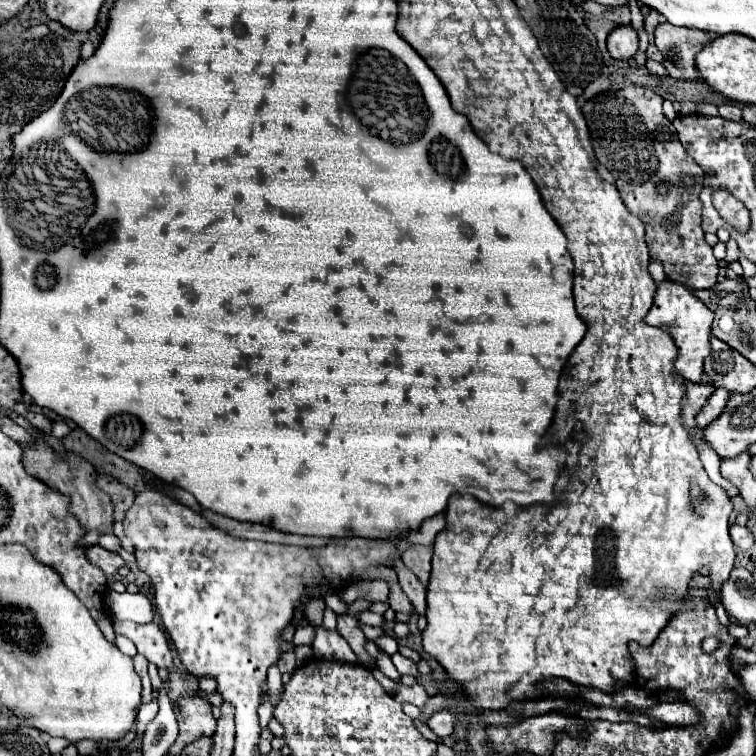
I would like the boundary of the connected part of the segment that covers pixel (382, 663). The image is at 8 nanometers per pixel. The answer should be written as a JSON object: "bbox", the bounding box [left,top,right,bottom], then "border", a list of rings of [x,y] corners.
{"bbox":[376,649,401,681],"border":[[[380,649],[380,657],[376,660],[376,667],[393,681],[400,681],[401,675],[391,661],[391,657]]]}

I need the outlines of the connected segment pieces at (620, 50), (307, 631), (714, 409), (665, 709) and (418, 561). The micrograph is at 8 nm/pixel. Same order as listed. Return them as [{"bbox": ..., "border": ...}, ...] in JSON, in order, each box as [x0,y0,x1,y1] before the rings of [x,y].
[{"bbox":[608,25,638,59],"border":[[[618,25],[608,35],[608,51],[614,59],[634,57],[638,51],[638,33],[632,25]]]},{"bbox":[292,627,314,645],"border":[[[298,627],[292,643],[294,645],[304,645],[304,641],[310,641],[310,645],[312,645],[312,639],[314,639],[314,629],[312,627]]]},{"bbox":[696,389,730,429],"border":[[[716,389],[710,395],[710,399],[704,403],[700,413],[696,415],[696,423],[698,423],[700,429],[704,429],[710,421],[714,421],[714,417],[718,417],[718,413],[722,413],[722,409],[726,407],[728,397],[730,397],[730,393],[726,393],[726,389]]]},{"bbox":[638,701,700,725],"border":[[[674,701],[674,703],[658,703],[654,709],[638,709],[642,713],[654,715],[658,719],[662,719],[668,725],[696,725],[700,715],[698,711],[688,705],[686,701]]]},{"bbox":[402,545,432,585],"border":[[[412,545],[402,553],[404,565],[412,569],[424,585],[428,585],[430,577],[430,559],[432,559],[432,545]]]}]

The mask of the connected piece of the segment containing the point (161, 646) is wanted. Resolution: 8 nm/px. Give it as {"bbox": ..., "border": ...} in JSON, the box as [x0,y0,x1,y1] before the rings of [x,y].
{"bbox":[114,621,172,671],"border":[[[114,621],[114,631],[126,635],[134,641],[138,653],[142,653],[156,667],[166,667],[172,671],[172,653],[168,645],[168,637],[164,629],[152,621],[146,625],[138,625],[132,621]]]}

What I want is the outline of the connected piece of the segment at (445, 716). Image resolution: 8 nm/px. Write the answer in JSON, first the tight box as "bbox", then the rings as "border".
{"bbox":[428,711,454,737],"border":[[[440,711],[440,713],[434,713],[430,719],[428,719],[428,727],[438,735],[438,737],[448,737],[452,735],[454,731],[454,715],[448,713],[448,711]]]}

